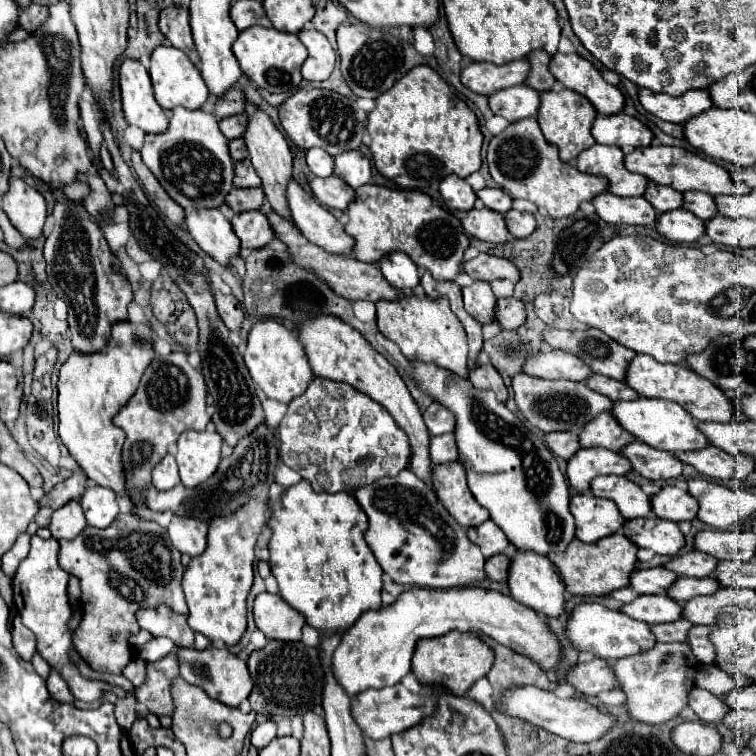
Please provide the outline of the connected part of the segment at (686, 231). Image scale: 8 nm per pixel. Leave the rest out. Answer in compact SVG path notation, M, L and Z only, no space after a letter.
M685 208L663 212L655 228L671 242L699 242L705 236L705 222Z

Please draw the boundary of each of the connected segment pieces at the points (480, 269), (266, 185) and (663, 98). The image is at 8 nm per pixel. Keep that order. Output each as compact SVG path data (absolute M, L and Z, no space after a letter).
M479 254L477 258L465 262L463 270L473 280L485 280L485 282L493 282L493 280L499 280L499 278L519 282L519 278L521 278L515 264L511 264L507 258L499 258L499 256L493 256L493 254Z
M249 110L249 126L245 132L245 144L249 148L249 158L253 162L253 168L257 170L259 178L263 180L263 192L269 198L269 204L273 206L273 210L279 216L285 216L287 220L291 220L291 210L287 204L287 184L293 178L293 156L289 152L287 140L283 138L283 134L273 126L271 118L261 112L261 110Z
M639 90L639 100L647 112L653 116L675 122L675 124L685 124L689 118L699 116L701 112L713 108L711 96L707 90L699 92L685 92L683 96L667 96L667 94L657 94L651 90Z

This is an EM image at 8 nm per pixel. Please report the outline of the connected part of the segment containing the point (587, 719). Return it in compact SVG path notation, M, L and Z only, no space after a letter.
M521 686L521 688L513 688L511 692L505 692L499 702L499 708L515 718L527 720L527 722L531 722L539 728L545 728L561 738L567 738L571 742L595 742L615 726L613 714L599 710L597 706L585 702L583 698L561 700L553 692L547 692L547 690L541 690L535 686Z

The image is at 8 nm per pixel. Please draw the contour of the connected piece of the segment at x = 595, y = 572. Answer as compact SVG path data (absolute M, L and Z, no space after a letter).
M615 532L593 544L573 540L563 556L551 556L549 560L559 568L569 594L609 596L611 592L629 586L629 576L637 564L637 546L631 540L627 540L623 532Z

